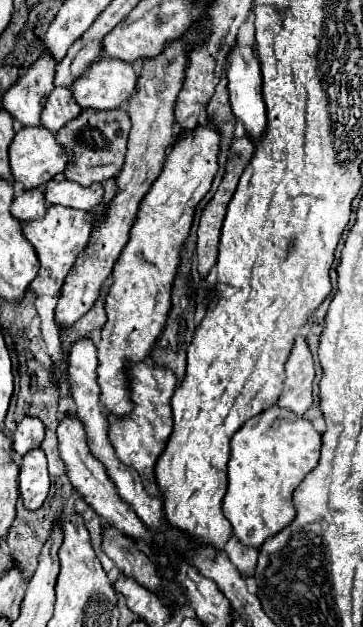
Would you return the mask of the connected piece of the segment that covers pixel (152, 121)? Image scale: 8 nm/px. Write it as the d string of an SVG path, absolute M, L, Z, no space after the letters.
M174 39L172 43L168 43L158 57L144 59L144 69L138 79L138 91L124 105L124 109L132 119L132 131L128 139L126 163L122 171L116 175L118 191L112 197L110 205L106 205L106 215L102 215L100 225L94 227L86 249L80 253L72 271L66 277L54 317L60 329L72 327L80 317L84 317L92 309L94 301L100 297L106 279L112 273L114 263L118 261L124 245L128 243L128 233L136 221L140 201L152 187L154 179L160 175L166 151L174 143L174 119L176 119L174 107L184 85L186 67L188 67L188 51L182 39Z

